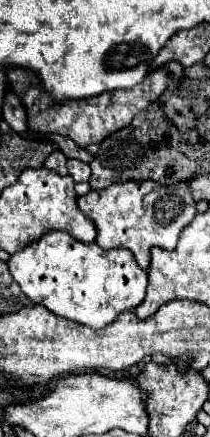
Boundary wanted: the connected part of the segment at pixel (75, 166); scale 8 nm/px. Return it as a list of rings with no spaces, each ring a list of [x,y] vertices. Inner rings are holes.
[[[69,159],[69,161],[67,161],[67,169],[69,169],[69,175],[75,179],[75,183],[89,181],[91,169],[89,169],[87,163],[81,163],[81,161],[77,161],[77,159]]]

